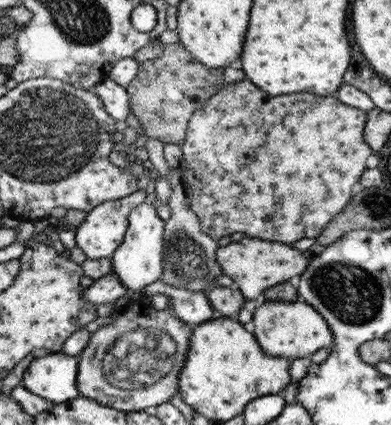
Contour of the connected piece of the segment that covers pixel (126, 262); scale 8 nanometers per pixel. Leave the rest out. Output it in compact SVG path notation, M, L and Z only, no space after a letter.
M145 200L131 209L127 216L127 230L123 234L121 244L111 254L111 271L119 277L121 285L127 287L128 298L135 298L143 293L143 287L161 278L161 253L163 253L163 226L164 222L157 217L155 206Z

